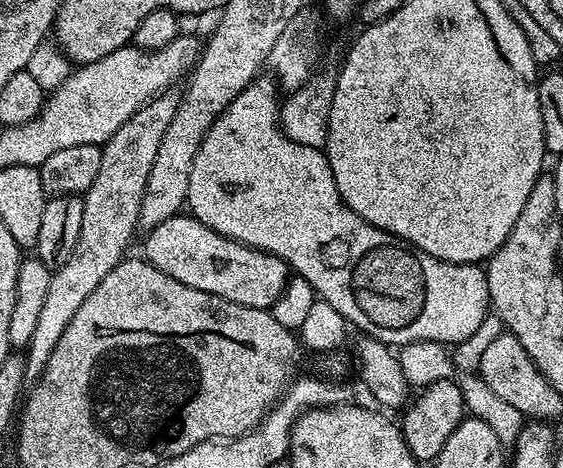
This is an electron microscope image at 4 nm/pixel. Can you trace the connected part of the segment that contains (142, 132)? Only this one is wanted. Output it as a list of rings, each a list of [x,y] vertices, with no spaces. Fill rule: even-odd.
[[[174,91],[153,97],[148,105],[140,107],[140,111],[136,111],[136,115],[132,115],[128,123],[121,125],[102,146],[100,171],[96,173],[92,187],[86,189],[84,194],[84,223],[80,227],[80,239],[76,239],[74,257],[68,259],[68,263],[51,276],[48,299],[44,299],[44,307],[40,310],[40,323],[36,323],[36,331],[32,331],[32,339],[24,350],[27,382],[33,383],[40,379],[48,359],[52,357],[52,351],[56,349],[56,343],[60,341],[60,335],[64,333],[64,327],[68,327],[72,315],[80,311],[80,303],[84,303],[84,299],[88,299],[88,295],[92,295],[92,291],[100,287],[100,279],[104,279],[104,275],[108,275],[108,271],[112,271],[112,267],[119,265],[127,256],[126,248],[134,237],[134,229],[139,228],[140,203],[144,187],[148,183],[148,171],[152,171],[152,163],[156,163],[156,151],[160,151],[160,139],[164,139],[168,123],[172,123],[172,119],[178,114],[179,100],[179,94],[174,94]]]

